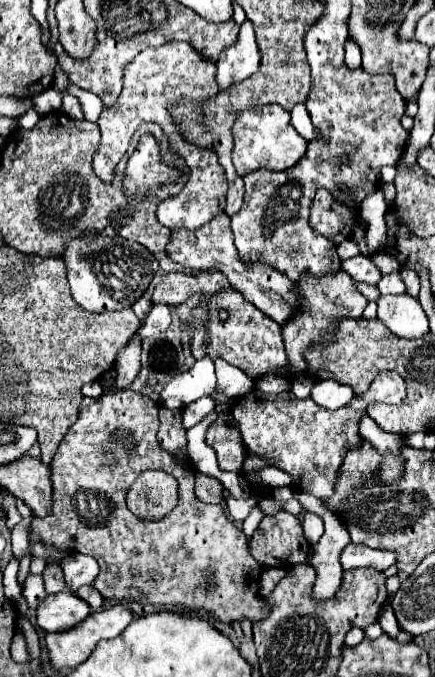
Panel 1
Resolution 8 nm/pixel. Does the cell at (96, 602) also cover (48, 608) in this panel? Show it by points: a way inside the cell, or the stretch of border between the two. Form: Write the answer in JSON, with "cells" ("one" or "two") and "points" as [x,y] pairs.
{"cells":"two","points":[[75,592],[76,596],[79,596],[82,600],[84,600],[84,602],[86,602],[86,604],[88,604],[88,606],[90,606],[91,611]]}

